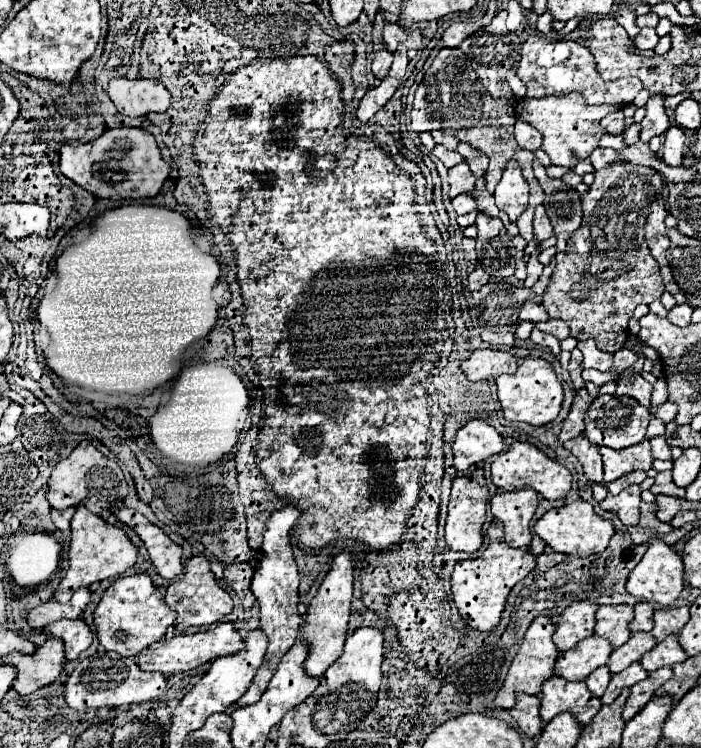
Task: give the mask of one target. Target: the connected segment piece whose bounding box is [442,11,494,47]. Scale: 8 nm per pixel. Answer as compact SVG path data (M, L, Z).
M488 11L482 19L476 19L476 21L456 21L456 23L452 23L446 31L444 31L444 35L442 35L442 43L444 43L444 47L458 47L468 35L472 35L474 31L478 31L480 27L484 27L484 25L488 25L490 21L492 21L492 11Z

